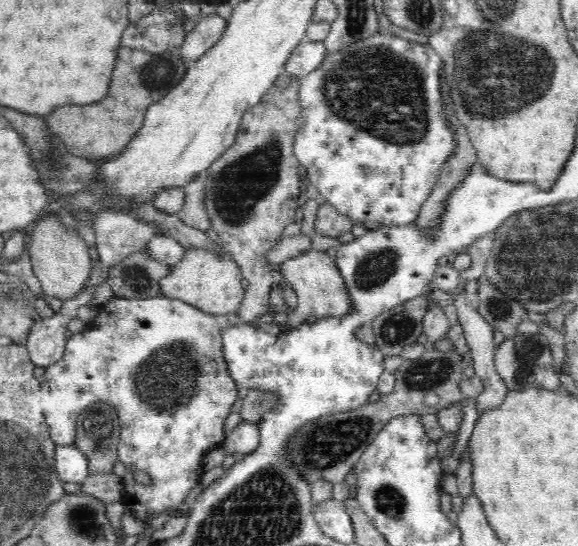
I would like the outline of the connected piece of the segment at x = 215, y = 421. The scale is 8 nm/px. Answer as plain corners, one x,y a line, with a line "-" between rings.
120,295
113,296
101,307
97,308
98,314
91,324
89,330
72,334
66,339
64,355
61,360
45,367
45,372
38,378
41,383
43,399
43,412
45,422
49,427
50,438
55,445
70,444
75,440
77,432
77,419
82,410
97,401
113,403
119,415
121,424
121,444
118,447
118,459
129,468
129,474
133,476
137,470
147,472
150,476
151,484
145,486
124,486
122,502
127,511
131,511
133,516
147,523
152,518
166,510
175,512
183,500
187,498
190,490
199,482
201,474
205,472
202,468
203,458
211,450
218,448
225,440
225,420
231,412
231,406
237,400
237,385
233,377
227,370
227,363
224,357
224,342
221,340
222,332
218,329
218,322
215,315
207,313
200,308
189,304
181,299
172,299
166,295
154,295
151,298
132,299
123,298

